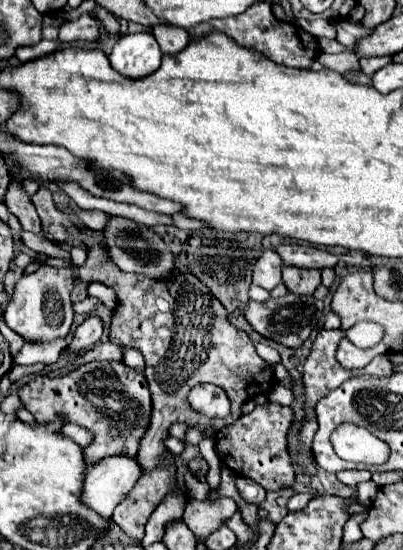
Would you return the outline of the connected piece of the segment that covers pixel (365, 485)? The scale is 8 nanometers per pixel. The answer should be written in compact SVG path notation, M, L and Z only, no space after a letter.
M369 480L369 482L361 482L359 486L357 486L357 492L359 492L359 496L357 496L357 502L361 502L365 508L367 506L371 506L371 502L375 500L375 496L377 496L377 484L373 482L373 480Z

